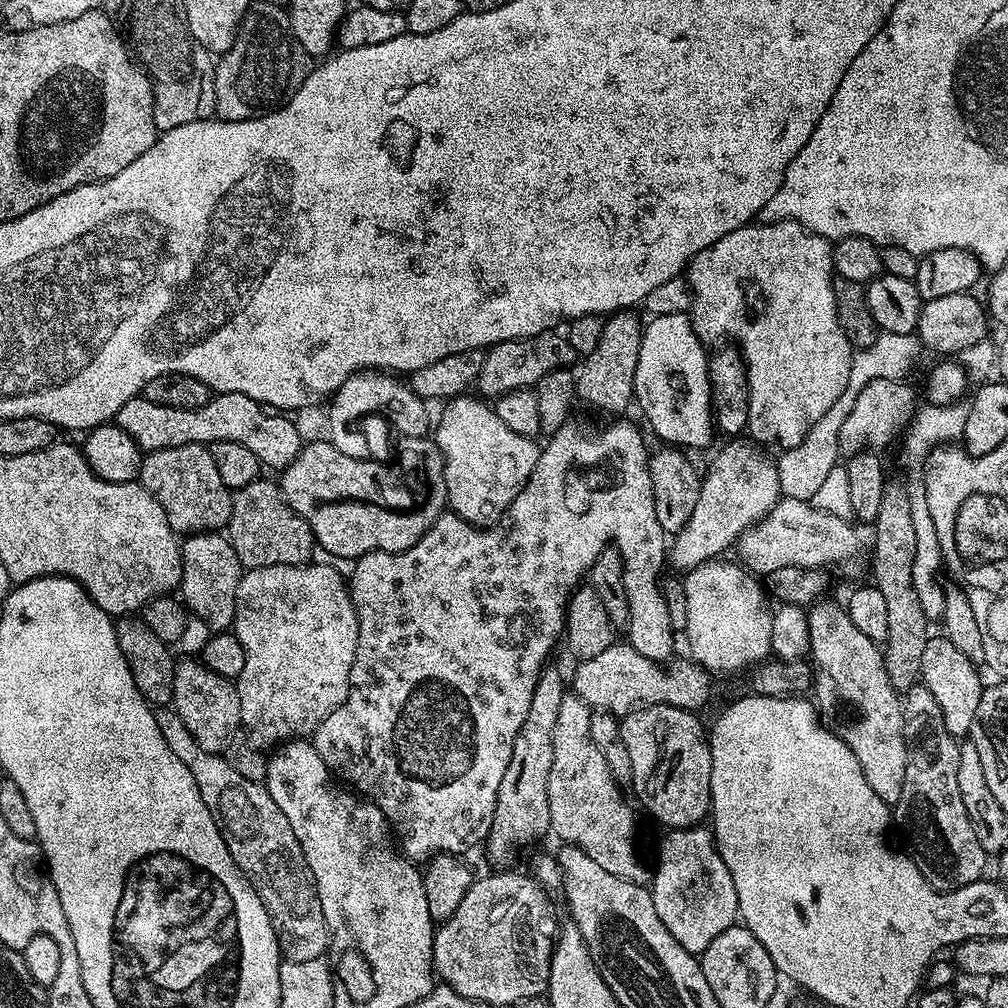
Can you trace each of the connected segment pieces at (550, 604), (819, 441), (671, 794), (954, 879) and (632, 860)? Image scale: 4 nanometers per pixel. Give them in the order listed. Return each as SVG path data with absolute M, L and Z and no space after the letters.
M628 418L613 419L616 421L605 428L587 428L584 424L567 422L558 431L551 433L547 437L548 445L545 443L540 449L540 457L530 478L497 523L477 526L466 522L455 512L446 510L436 519L434 526L426 530L419 542L410 546L410 550L368 552L351 565L353 568L350 591L358 618L358 646L354 666L350 670L348 697L344 707L335 708L316 727L310 737L310 743L318 750L322 762L326 762L333 777L339 778L345 785L353 784L348 786L355 789L361 797L371 800L378 806L378 810L382 810L398 841L399 851L413 862L427 862L441 854L465 854L464 852L470 851L475 844L483 845L487 841L494 818L494 806L498 802L498 786L502 786L506 766L510 766L510 750L514 750L514 738L518 738L518 730L522 730L526 710L530 710L530 698L534 698L534 686L538 686L540 673L549 663L548 655L551 654L556 639L561 639L564 631L568 597L581 583L588 568L594 566L594 558L598 558L602 550L611 546L622 554L626 598L630 602L630 618L626 621L627 643L631 644L634 650L638 650L638 654L657 662L667 661L673 655L671 652L674 629L670 626L666 598L660 589L660 571L666 568L666 534L662 526L658 526L658 517L654 514L654 486L650 482L648 469L650 448L644 445L643 434L630 421L624 419Z
M880 332L875 342L869 348L859 349L852 357L850 366L850 382L846 382L846 390L842 390L838 402L826 410L826 414L818 421L809 432L808 437L796 448L786 448L779 453L780 458L775 461L780 483L781 497L790 500L815 501L816 495L824 488L824 483L832 476L832 471L837 468L842 460L839 444L839 431L843 420L854 410L858 394L868 383L874 379L892 379L903 381L907 372L916 364L916 359L922 353L922 345L915 335L890 334Z
M646 704L644 707L628 713L620 720L622 742L630 753L630 770L632 771L631 791L636 791L644 808L665 829L694 828L700 820L709 815L712 807L710 790L710 770L712 769L712 746L709 733L700 725L695 711L686 708L675 708L665 704Z
M917 682L913 688L903 693L902 734L908 747L906 758L906 778L902 782L902 798L894 805L894 828L900 831L904 839L903 851L918 866L922 878L930 882L932 888L940 892L953 892L985 875L984 860L986 854L974 835L974 826L970 826L970 817L966 815L966 806L962 806L962 793L958 790L958 754L960 744L957 737L946 730L942 722L942 708L934 699L934 694L923 682Z
M565 694L554 725L554 766L550 766L550 829L551 835L565 845L580 848L598 866L618 874L635 884L649 879L650 868L640 861L636 849L636 812L624 797L625 789L614 778L602 750L590 738L593 709L574 694Z

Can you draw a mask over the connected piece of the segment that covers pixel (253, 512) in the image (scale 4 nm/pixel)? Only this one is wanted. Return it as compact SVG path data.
M258 478L232 493L226 535L238 554L241 569L307 564L314 556L310 526L284 501L279 483Z

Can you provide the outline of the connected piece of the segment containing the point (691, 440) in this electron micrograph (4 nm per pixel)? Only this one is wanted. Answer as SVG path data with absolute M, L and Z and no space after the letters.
M685 313L653 316L643 325L638 350L635 403L640 403L652 432L665 445L681 449L712 444L712 387L708 381L706 345L698 338Z

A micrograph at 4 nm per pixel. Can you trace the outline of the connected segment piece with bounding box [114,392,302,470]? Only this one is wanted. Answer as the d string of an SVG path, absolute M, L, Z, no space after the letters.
M222 392L213 395L212 400L198 410L162 406L158 402L150 402L141 394L118 410L114 423L126 430L126 434L130 434L130 438L134 438L136 445L145 453L187 444L210 446L225 440L246 446L246 450L254 453L265 469L283 470L287 464L294 462L302 447L295 422L284 416L287 415L273 414L257 400L246 398L246 394Z

